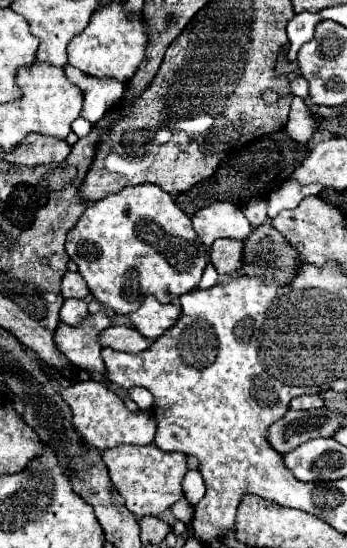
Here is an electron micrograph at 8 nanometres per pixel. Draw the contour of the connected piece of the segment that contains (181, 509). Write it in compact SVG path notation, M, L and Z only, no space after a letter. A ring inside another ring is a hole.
M183 497L181 501L177 501L173 507L171 507L171 511L173 511L173 515L179 519L179 521L183 521L187 527L191 525L191 521L193 521L193 507L189 505L189 501Z

